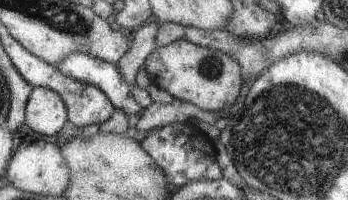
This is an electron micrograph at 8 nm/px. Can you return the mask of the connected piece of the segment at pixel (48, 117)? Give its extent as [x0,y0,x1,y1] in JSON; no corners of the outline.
[24,86,66,135]

